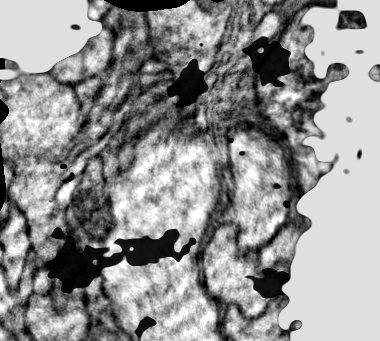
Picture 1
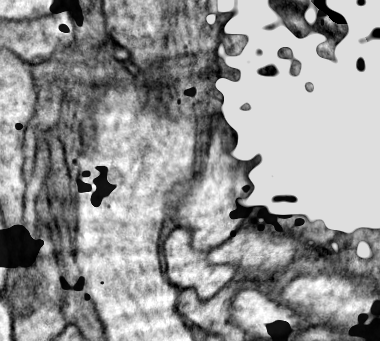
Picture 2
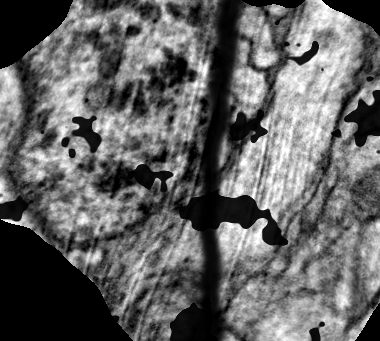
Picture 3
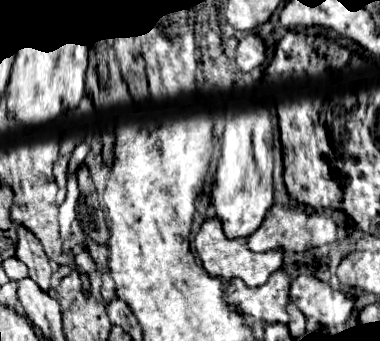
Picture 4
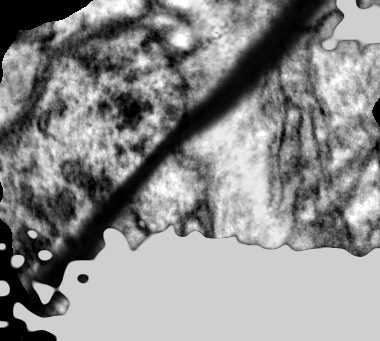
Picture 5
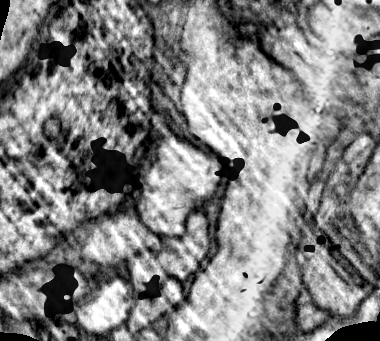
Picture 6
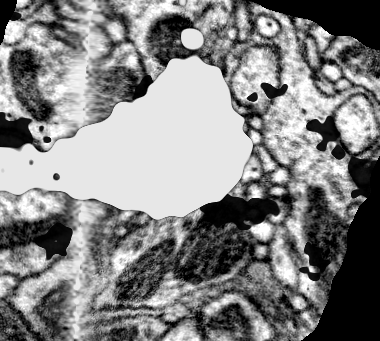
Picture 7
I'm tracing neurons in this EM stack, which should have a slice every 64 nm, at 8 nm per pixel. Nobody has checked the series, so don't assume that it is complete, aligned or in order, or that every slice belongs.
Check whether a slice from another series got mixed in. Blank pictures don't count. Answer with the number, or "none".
7

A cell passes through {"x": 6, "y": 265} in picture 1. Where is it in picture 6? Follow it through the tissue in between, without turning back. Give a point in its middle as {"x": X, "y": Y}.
{"x": 375, "y": 205}

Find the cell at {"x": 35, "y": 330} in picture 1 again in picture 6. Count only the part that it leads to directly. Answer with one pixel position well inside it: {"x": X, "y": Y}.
{"x": 338, "y": 260}

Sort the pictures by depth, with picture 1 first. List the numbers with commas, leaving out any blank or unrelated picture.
1, 4, 2, 5, 3, 6

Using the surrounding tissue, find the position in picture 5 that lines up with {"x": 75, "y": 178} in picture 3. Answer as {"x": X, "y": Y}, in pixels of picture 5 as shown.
{"x": 105, "y": 91}

